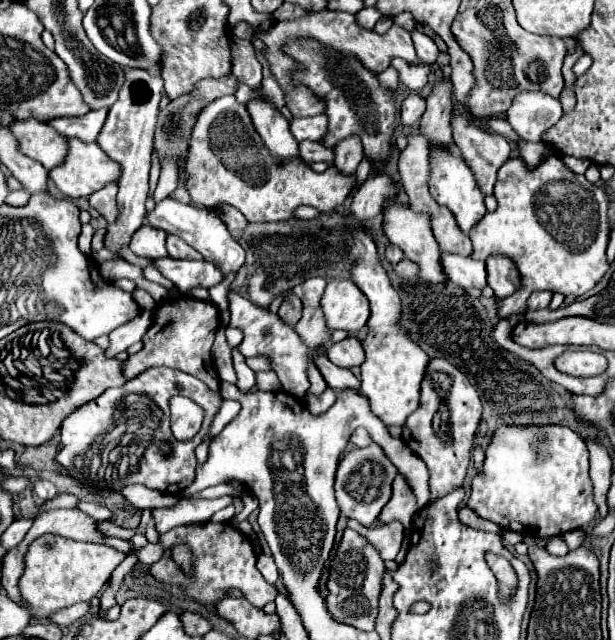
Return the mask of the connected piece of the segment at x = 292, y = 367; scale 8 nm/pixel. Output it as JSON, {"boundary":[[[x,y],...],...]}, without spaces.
{"boundary":[[[228,291],[228,309],[230,309],[230,325],[240,327],[244,331],[244,341],[238,345],[240,353],[245,358],[254,357],[254,355],[268,355],[272,359],[272,369],[278,373],[278,379],[282,383],[282,389],[286,393],[304,397],[310,381],[306,375],[308,369],[308,347],[302,343],[302,339],[294,333],[290,325],[284,325],[276,313],[270,313],[268,309],[260,309],[252,301],[244,299],[236,291]]]}

